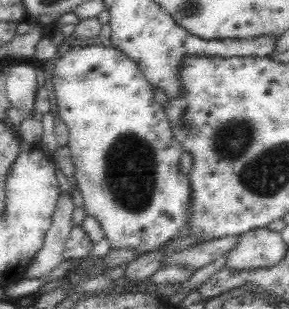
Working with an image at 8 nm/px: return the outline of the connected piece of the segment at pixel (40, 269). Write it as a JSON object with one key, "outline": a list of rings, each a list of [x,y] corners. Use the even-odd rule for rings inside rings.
{"outline":[[[62,192],[58,207],[52,216],[52,225],[46,232],[44,245],[22,273],[26,279],[45,276],[57,269],[64,261],[63,251],[71,234],[72,210],[76,207],[73,197]]]}

